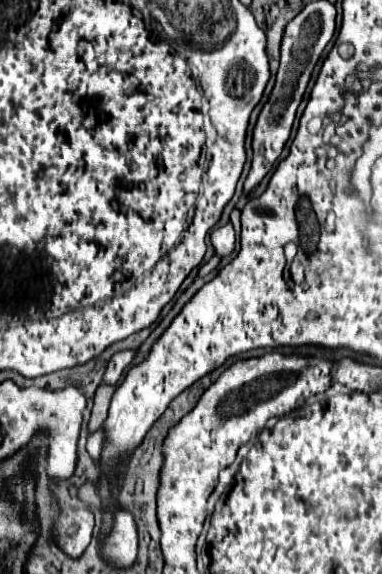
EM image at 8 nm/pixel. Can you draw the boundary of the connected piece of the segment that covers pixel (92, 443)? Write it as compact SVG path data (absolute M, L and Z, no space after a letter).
M96 431L96 433L92 433L92 435L88 437L86 449L88 449L88 453L90 453L90 457L92 457L94 461L98 461L98 459L100 459L102 443L104 443L104 433L102 433L102 431Z

